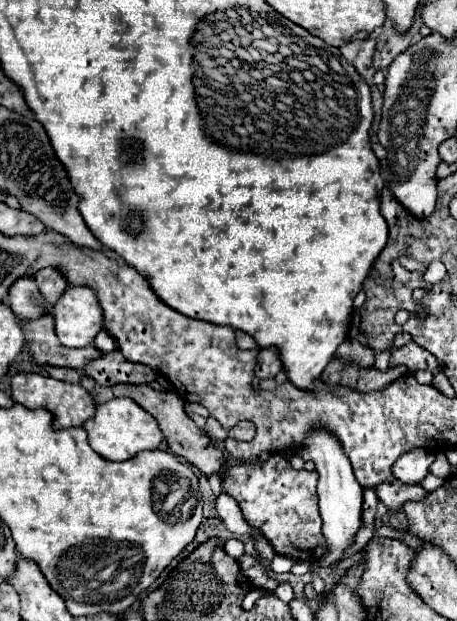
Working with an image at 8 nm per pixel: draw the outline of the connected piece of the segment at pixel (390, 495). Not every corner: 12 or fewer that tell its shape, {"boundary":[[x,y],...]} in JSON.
{"boundary":[[397,479],[383,483],[375,493],[387,509],[427,495],[421,485]]}

